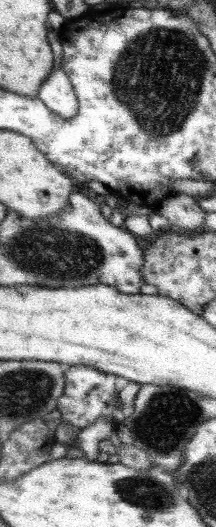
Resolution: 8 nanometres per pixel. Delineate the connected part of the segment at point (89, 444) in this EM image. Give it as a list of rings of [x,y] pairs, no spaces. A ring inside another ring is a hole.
[[[99,417],[95,419],[95,423],[80,429],[72,445],[77,446],[84,453],[81,458],[96,461],[99,442],[108,440],[109,435],[115,433],[116,427],[115,421]]]

